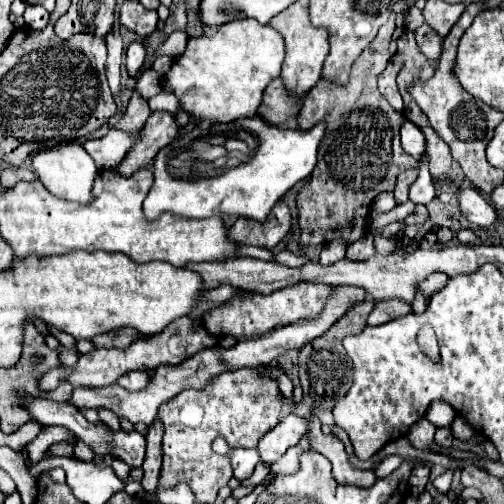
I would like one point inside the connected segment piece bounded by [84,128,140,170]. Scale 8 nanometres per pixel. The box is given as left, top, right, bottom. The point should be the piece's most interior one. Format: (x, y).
(108, 151)

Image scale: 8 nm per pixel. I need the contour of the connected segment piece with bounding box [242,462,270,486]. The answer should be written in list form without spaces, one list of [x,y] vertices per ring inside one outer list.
[[[260,462],[258,466],[256,466],[256,470],[254,470],[254,474],[248,478],[248,480],[244,480],[242,482],[242,486],[248,486],[248,484],[260,484],[264,478],[268,478],[268,474],[270,474],[270,464],[266,464],[266,462]]]

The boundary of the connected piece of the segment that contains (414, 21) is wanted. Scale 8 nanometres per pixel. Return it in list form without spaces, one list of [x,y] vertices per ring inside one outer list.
[[[412,6],[412,8],[408,10],[406,22],[408,22],[408,30],[416,30],[420,24],[424,24],[424,16],[422,16],[422,10],[418,10],[416,6]]]

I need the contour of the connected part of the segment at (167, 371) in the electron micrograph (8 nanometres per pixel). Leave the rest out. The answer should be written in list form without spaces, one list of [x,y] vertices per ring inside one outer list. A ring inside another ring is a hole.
[[[334,286],[334,292],[324,308],[324,314],[320,318],[314,320],[300,320],[296,324],[272,330],[268,334],[264,334],[262,338],[256,340],[238,340],[236,346],[232,346],[230,350],[222,348],[222,346],[214,346],[208,350],[202,350],[194,356],[190,356],[188,360],[184,360],[182,364],[164,364],[158,366],[152,382],[146,390],[142,392],[126,392],[124,388],[118,388],[118,384],[110,384],[104,388],[74,388],[72,396],[70,396],[70,404],[76,404],[76,408],[110,408],[112,412],[116,412],[116,416],[128,418],[132,424],[152,424],[152,420],[156,418],[156,410],[160,404],[168,402],[170,398],[174,398],[178,392],[186,390],[186,388],[194,388],[194,390],[204,390],[212,378],[216,378],[222,372],[230,372],[230,370],[240,370],[240,368],[258,368],[258,366],[266,366],[272,364],[272,360],[276,360],[280,354],[284,354],[290,348],[302,348],[304,344],[312,342],[314,338],[322,336],[338,318],[342,318],[346,314],[346,310],[356,304],[362,302],[366,298],[366,290],[362,288],[352,288],[352,286]]]

